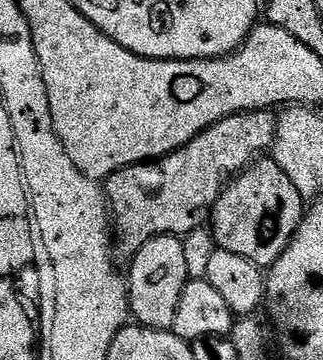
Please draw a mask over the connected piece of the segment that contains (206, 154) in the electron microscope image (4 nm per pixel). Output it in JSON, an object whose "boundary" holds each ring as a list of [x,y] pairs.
{"boundary":[[[271,110],[261,112],[235,112],[229,118],[225,118],[221,122],[217,122],[213,126],[209,126],[201,134],[197,134],[197,138],[193,138],[184,148],[179,148],[175,152],[170,152],[167,156],[162,156],[160,160],[146,160],[143,164],[134,164],[128,168],[122,168],[107,177],[105,181],[105,199],[109,209],[109,220],[113,225],[113,252],[120,261],[130,261],[136,254],[137,250],[141,250],[141,246],[145,246],[145,242],[149,242],[158,236],[188,236],[194,228],[204,227],[205,221],[208,219],[208,210],[215,204],[217,198],[223,192],[223,189],[231,183],[232,179],[239,175],[245,168],[250,168],[256,160],[260,159],[275,143],[275,121],[276,113]]]}

